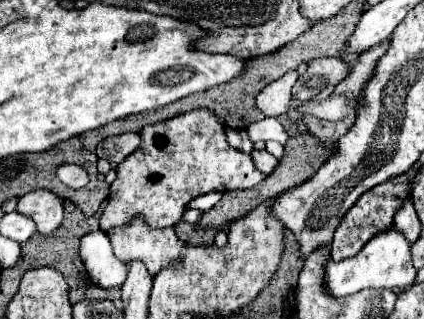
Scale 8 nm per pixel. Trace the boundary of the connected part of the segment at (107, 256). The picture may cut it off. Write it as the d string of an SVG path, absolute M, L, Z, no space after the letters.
M92 231L82 237L80 257L96 285L122 287L126 281L126 265L114 255L110 239L104 231Z

